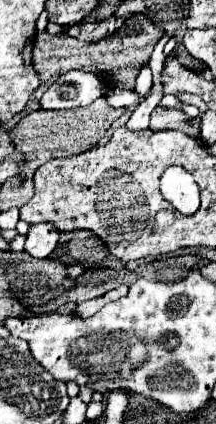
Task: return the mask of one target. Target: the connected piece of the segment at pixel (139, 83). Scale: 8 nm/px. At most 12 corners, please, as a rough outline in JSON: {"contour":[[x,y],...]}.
{"contour":[[145,65],[138,74],[134,91],[143,96],[150,91],[152,71]]}

